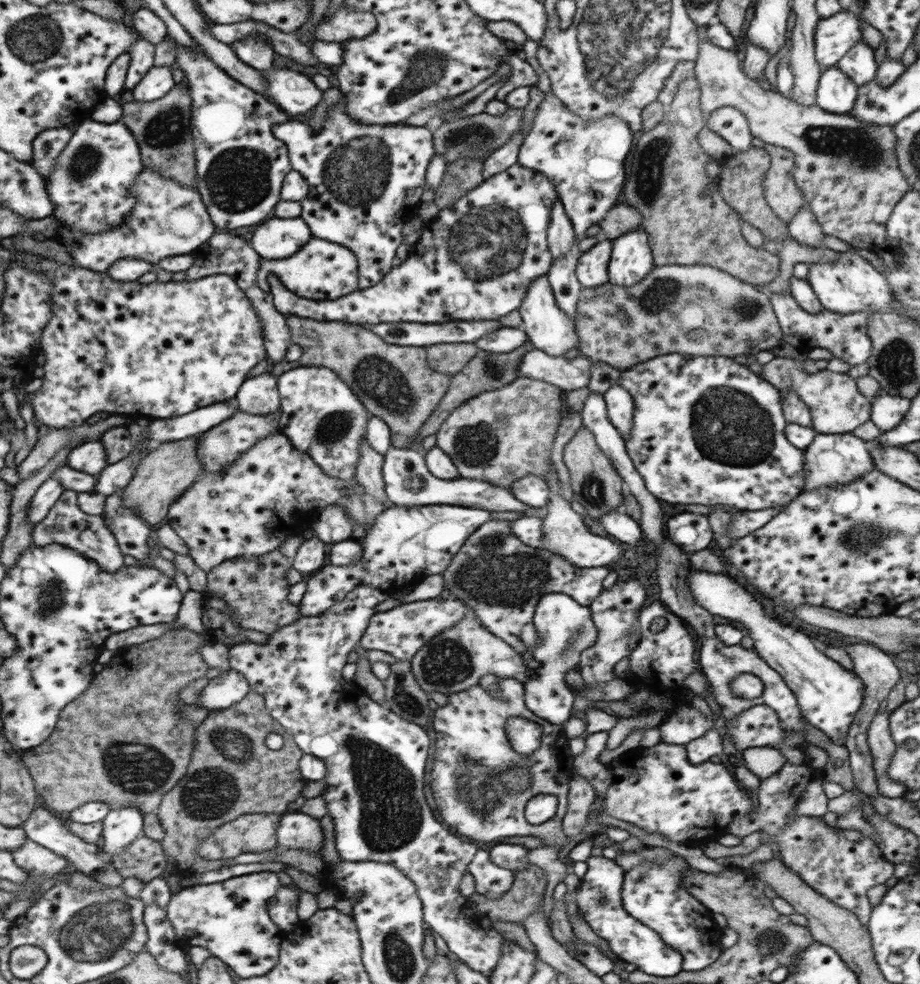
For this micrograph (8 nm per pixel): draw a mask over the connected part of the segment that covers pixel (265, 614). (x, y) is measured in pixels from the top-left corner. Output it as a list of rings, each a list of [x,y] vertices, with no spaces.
[[[273,550],[265,557],[253,558],[253,560],[230,558],[222,562],[216,569],[207,573],[207,589],[212,596],[225,600],[236,616],[230,616],[216,609],[205,609],[203,626],[214,630],[221,628],[224,621],[232,621],[236,626],[258,630],[270,636],[279,628],[303,618],[299,605],[287,601],[291,586],[284,576],[291,566],[293,566],[293,558],[282,555],[279,550]]]

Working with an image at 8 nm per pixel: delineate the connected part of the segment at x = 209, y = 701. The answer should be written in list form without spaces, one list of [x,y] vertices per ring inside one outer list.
[[[233,669],[228,670],[209,680],[208,687],[202,690],[196,706],[206,708],[209,713],[217,713],[220,710],[232,709],[251,692],[250,684],[244,675],[238,674]]]

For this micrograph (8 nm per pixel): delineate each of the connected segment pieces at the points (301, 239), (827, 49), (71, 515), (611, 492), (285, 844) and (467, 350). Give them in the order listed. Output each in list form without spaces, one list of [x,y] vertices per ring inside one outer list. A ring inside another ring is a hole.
[[[274,217],[254,230],[250,245],[262,259],[280,260],[296,254],[312,238],[302,218]]]
[[[842,10],[818,21],[814,33],[815,59],[824,68],[835,65],[860,41],[863,41],[863,34],[859,16]]]
[[[64,489],[60,499],[49,510],[44,520],[34,526],[32,536],[33,544],[39,547],[50,543],[58,543],[86,555],[95,560],[106,572],[116,572],[124,566],[124,554],[120,552],[115,536],[103,523],[101,515],[90,515],[82,512],[77,503],[78,493],[74,490]],[[59,526],[53,531],[51,528]]]
[[[584,425],[576,431],[574,437],[566,444],[563,462],[570,473],[574,503],[580,503],[584,506],[584,510],[586,510],[586,517],[584,518],[587,518],[587,523],[592,525],[594,530],[599,531],[601,524],[598,518],[621,508],[624,503],[622,477],[613,467],[613,463],[606,456],[605,451],[598,447],[592,432]]]
[[[299,810],[282,814],[277,831],[277,846],[292,850],[304,850],[322,859],[324,833],[320,819]]]
[[[474,343],[434,344],[428,346],[428,365],[438,373],[455,375],[479,351]]]

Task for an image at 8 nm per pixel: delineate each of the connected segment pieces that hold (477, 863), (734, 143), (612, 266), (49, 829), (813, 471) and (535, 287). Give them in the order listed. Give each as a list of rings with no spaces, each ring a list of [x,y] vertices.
[[[482,849],[474,855],[467,870],[474,877],[475,892],[491,900],[496,900],[508,892],[515,879],[513,871],[496,866],[489,853]]]
[[[720,106],[713,110],[707,118],[710,130],[719,134],[732,146],[733,152],[744,152],[752,147],[749,120],[745,114],[733,106]]]
[[[644,228],[624,234],[611,244],[611,259],[608,265],[610,284],[632,286],[655,268],[650,236]]]
[[[39,806],[36,810],[33,810],[29,820],[21,827],[25,830],[28,839],[67,858],[70,866],[69,870],[76,870],[89,877],[95,874],[95,872],[103,872],[103,870],[106,870],[108,860],[100,852],[100,846],[86,842],[85,839],[78,838],[78,835],[74,834],[72,830],[69,830],[66,823],[64,824],[60,821],[57,814],[45,806]]]
[[[817,433],[812,444],[802,451],[804,451],[805,457],[805,481],[802,491],[814,490],[821,486],[848,484],[875,468],[868,443],[856,438],[852,433]]]
[[[547,274],[539,276],[530,285],[526,298],[524,298],[520,308],[518,308],[518,312],[522,317],[522,329],[536,349],[550,356],[564,357],[569,351],[576,348],[579,338],[575,330],[575,323],[557,306],[554,291],[550,286]]]

